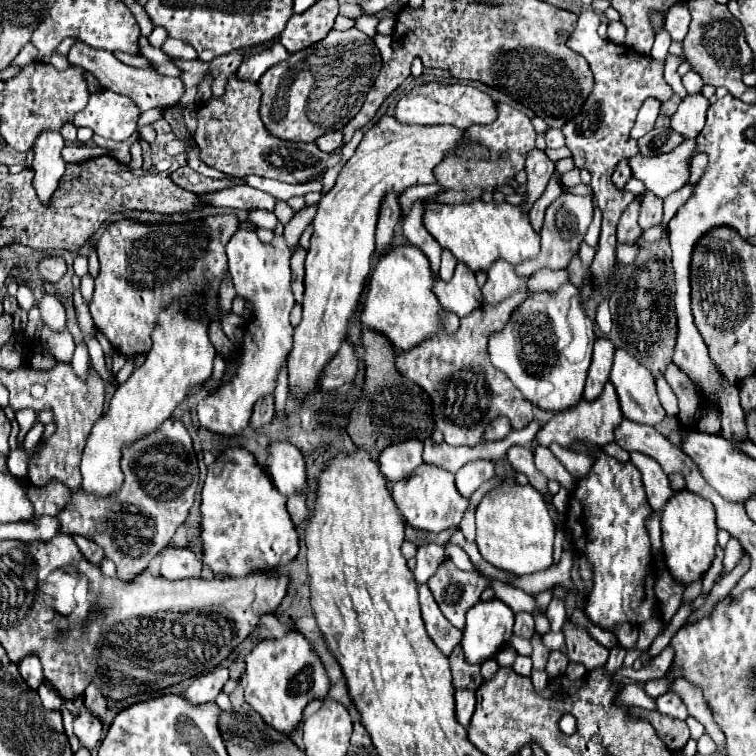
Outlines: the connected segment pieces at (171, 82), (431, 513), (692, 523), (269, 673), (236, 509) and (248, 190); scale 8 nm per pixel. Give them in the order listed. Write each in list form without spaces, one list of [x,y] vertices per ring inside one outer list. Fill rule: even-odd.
[[[77,41],[71,47],[71,51],[67,53],[67,59],[71,65],[83,65],[89,73],[93,73],[99,79],[101,87],[127,95],[127,97],[133,97],[133,101],[141,107],[141,111],[151,109],[151,107],[177,107],[177,105],[181,105],[181,97],[185,95],[185,85],[179,77],[165,77],[157,71],[129,67],[129,65],[121,63],[113,53],[101,51],[101,49],[91,49],[89,45],[83,45],[81,41]]]
[[[423,463],[419,469],[415,469],[411,477],[397,481],[391,491],[407,525],[423,531],[433,531],[433,533],[457,527],[469,505],[469,499],[459,495],[459,491],[455,489],[453,473],[429,463]]]
[[[683,489],[675,491],[673,497],[667,501],[667,507],[661,511],[661,531],[663,531],[663,553],[665,563],[679,583],[691,583],[699,579],[711,565],[715,557],[715,543],[717,543],[717,525],[715,525],[715,509],[703,497]]]
[[[289,629],[281,639],[263,639],[245,657],[245,701],[259,711],[263,721],[281,733],[291,733],[303,715],[303,709],[313,699],[323,699],[329,693],[329,677],[313,643],[299,631]]]
[[[229,447],[223,451],[213,465],[207,469],[207,477],[201,491],[201,521],[199,537],[203,545],[203,565],[207,565],[213,575],[233,575],[245,577],[261,569],[277,569],[287,565],[299,553],[299,535],[287,511],[287,497],[283,497],[271,477],[257,465],[255,457],[243,447]]]
[[[237,185],[237,187],[227,187],[215,193],[201,193],[197,195],[205,205],[211,207],[231,207],[231,209],[269,209],[273,211],[275,207],[275,197],[271,197],[265,191],[253,189],[249,185]]]

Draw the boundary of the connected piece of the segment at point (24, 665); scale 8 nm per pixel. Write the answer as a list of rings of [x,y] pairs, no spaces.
[[[33,653],[31,655],[25,655],[19,663],[19,673],[25,677],[27,685],[31,685],[33,689],[37,689],[41,683],[43,683],[43,671],[41,671],[41,661],[39,657],[35,657]]]

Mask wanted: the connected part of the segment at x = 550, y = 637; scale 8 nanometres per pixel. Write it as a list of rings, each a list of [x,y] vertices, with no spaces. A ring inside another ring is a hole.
[[[545,633],[545,635],[539,635],[539,639],[541,639],[541,643],[543,645],[547,645],[549,649],[563,649],[563,635],[561,633]]]

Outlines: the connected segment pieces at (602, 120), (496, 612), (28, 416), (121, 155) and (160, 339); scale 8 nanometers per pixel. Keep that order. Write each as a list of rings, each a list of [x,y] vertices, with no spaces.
[[[583,11],[579,15],[579,23],[575,31],[571,33],[567,45],[583,55],[589,61],[589,67],[595,75],[595,89],[591,97],[583,105],[583,113],[579,117],[573,117],[561,131],[567,139],[567,149],[573,155],[575,167],[587,169],[591,173],[591,187],[595,193],[595,203],[603,213],[603,225],[601,225],[601,237],[597,245],[595,259],[591,263],[591,277],[593,287],[601,289],[609,283],[609,279],[615,273],[615,249],[617,249],[617,221],[623,213],[623,209],[633,201],[633,193],[627,193],[623,189],[617,189],[611,181],[611,173],[615,171],[615,165],[623,157],[637,155],[637,141],[629,137],[631,127],[635,125],[635,117],[639,107],[647,97],[671,97],[673,91],[663,79],[663,61],[655,61],[653,57],[643,57],[635,53],[633,49],[627,49],[625,45],[615,45],[607,39],[601,39],[597,35],[597,25],[601,25],[601,17],[597,13]]]
[[[499,599],[479,601],[467,611],[461,647],[469,663],[483,663],[503,649],[513,635],[515,613]]]
[[[21,409],[21,411],[17,411],[15,419],[17,419],[19,427],[21,427],[21,433],[19,433],[19,447],[21,447],[23,437],[25,437],[25,435],[27,435],[27,431],[31,429],[31,425],[35,423],[37,415],[35,415],[35,411],[33,411],[33,409]]]
[[[135,133],[133,137],[129,137],[127,141],[121,141],[121,143],[111,141],[111,139],[105,139],[105,137],[99,137],[99,135],[95,135],[93,141],[95,141],[95,145],[109,149],[109,155],[111,155],[113,159],[119,159],[121,163],[129,163],[129,161],[131,161],[129,149],[131,149],[131,145],[137,141],[137,133]]]
[[[179,301],[171,303],[161,313],[151,337],[153,347],[147,353],[147,361],[135,369],[125,383],[117,385],[115,395],[109,401],[109,409],[91,429],[81,461],[81,487],[87,495],[103,499],[117,493],[123,487],[123,449],[157,431],[159,425],[163,425],[163,421],[167,421],[175,407],[187,397],[189,389],[211,377],[215,347],[207,337],[207,323],[189,319],[187,307],[187,301]]]

